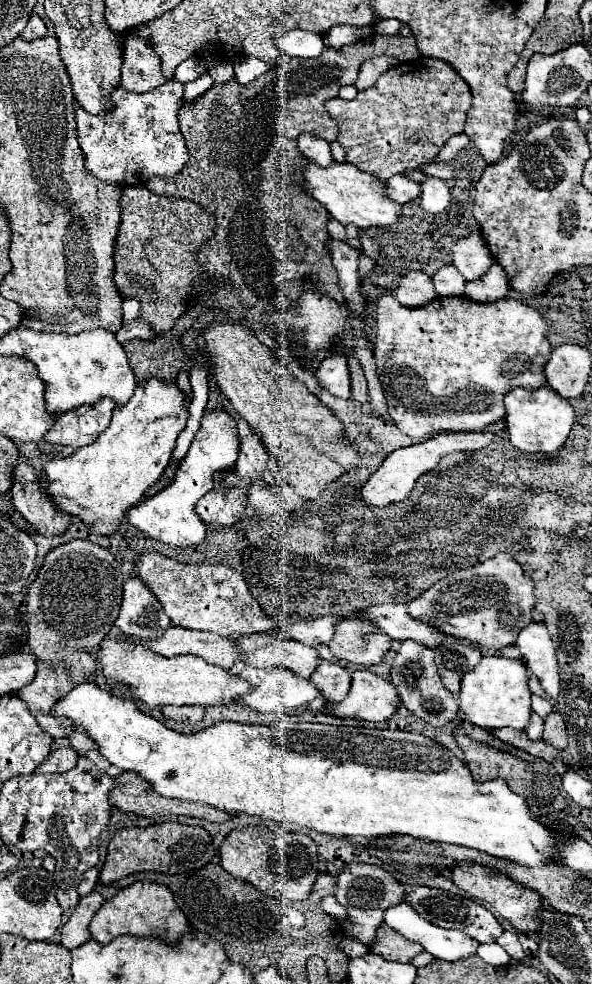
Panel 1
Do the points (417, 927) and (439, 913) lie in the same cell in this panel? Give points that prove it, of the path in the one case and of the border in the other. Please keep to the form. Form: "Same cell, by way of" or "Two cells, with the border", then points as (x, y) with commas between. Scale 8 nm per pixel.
Two cells, with the border (402, 902), (409, 903), (410, 907), (413, 907), (426, 921), (444, 929), (463, 931), (466, 935), (474, 938), (479, 944)

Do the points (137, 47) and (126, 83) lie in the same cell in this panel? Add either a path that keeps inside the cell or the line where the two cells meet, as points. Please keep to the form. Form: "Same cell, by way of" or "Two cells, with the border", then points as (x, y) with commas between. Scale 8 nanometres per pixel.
Same cell, by way of (129, 49)

